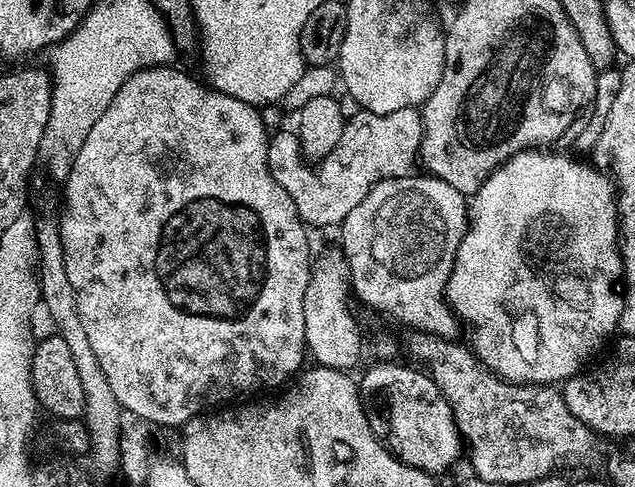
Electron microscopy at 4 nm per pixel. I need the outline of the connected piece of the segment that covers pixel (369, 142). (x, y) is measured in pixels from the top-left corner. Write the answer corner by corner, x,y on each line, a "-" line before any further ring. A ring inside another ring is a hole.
417,108
401,109
391,113
368,113
358,111
347,120
344,127
344,135
340,135
340,143
336,150
338,157
338,185
330,174
326,163
315,167
302,153
298,142
297,132
282,129
278,134
273,134
268,143
268,167
272,171
272,179
284,187
284,192
292,203
296,203
296,211
300,219
307,226
313,225
334,225
339,224
340,218
344,218
360,204
360,199
368,195
376,183
387,181
389,177
408,177
415,172
414,164
417,166
420,161
420,150
422,147
422,115

